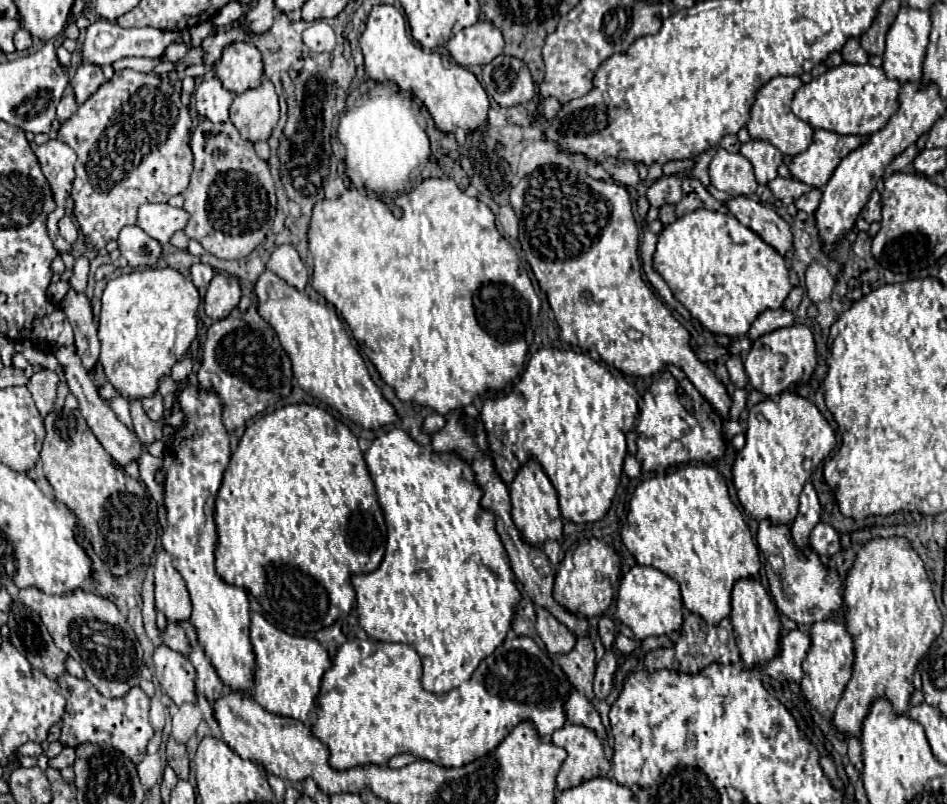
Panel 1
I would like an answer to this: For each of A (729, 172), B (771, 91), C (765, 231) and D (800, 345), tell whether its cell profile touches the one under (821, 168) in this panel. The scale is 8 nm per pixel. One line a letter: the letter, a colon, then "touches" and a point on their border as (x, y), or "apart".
A: apart
B: touches (807, 147)
C: apart
D: apart

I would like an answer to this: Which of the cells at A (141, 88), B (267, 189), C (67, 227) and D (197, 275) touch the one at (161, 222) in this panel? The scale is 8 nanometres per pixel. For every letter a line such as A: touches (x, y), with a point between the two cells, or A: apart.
A: touches (146, 202)
B: touches (188, 218)
C: apart
D: apart

